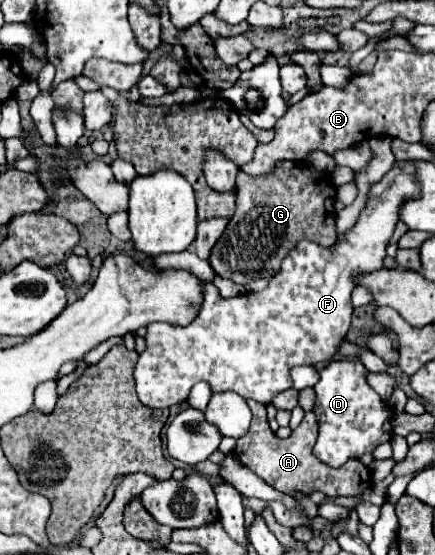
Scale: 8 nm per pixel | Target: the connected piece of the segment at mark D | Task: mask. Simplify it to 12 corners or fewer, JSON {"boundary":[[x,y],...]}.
{"boundary":[[357,359],[319,371],[313,455],[329,467],[393,437]]}

